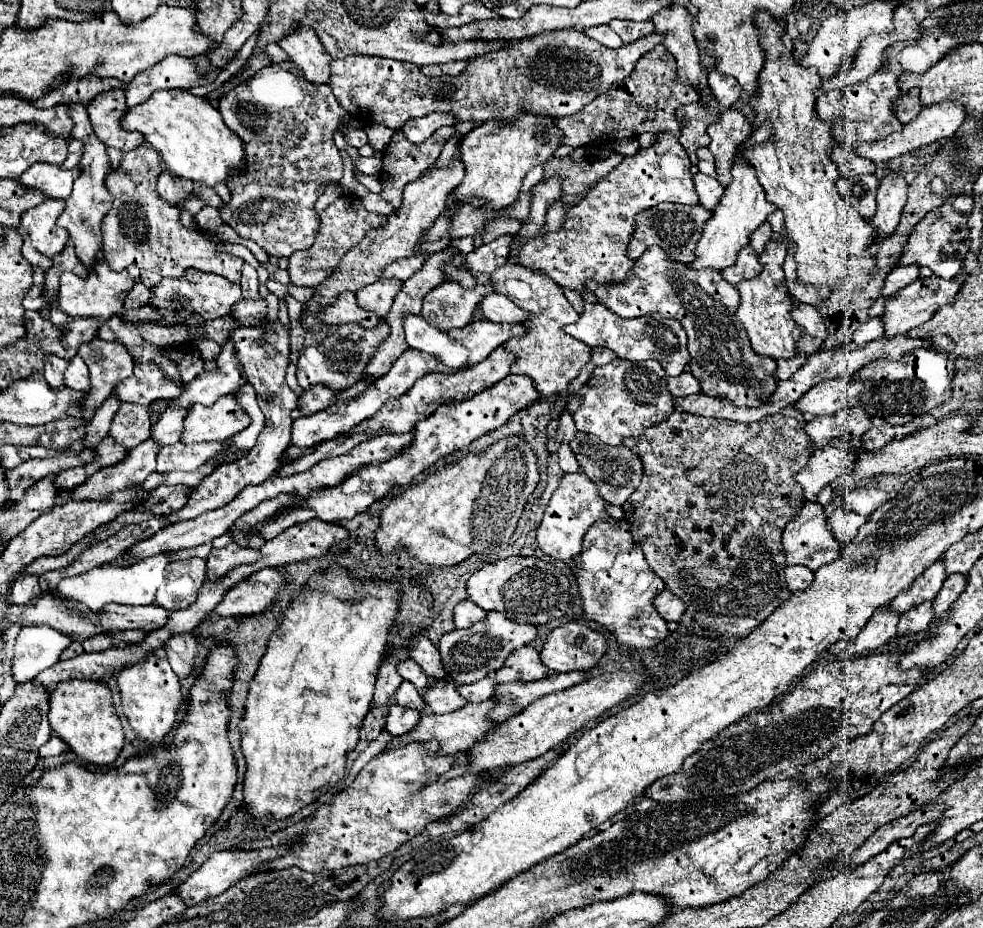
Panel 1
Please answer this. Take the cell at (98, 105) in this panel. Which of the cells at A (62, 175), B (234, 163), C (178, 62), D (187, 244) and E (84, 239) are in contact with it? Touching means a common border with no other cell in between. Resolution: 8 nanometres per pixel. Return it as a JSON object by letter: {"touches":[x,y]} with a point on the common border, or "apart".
{"A":"apart","B":{"touches":[129,130]},"C":{"touches":[125,99]},"D":{"touches":[134,148]},"E":{"touches":[92,127]}}

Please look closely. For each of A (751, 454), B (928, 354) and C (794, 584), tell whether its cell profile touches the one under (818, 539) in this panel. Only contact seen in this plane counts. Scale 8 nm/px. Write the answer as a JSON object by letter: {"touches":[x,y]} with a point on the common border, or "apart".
{"A":{"touches":[782,546]},"B":"apart","C":{"touches":[802,566]}}

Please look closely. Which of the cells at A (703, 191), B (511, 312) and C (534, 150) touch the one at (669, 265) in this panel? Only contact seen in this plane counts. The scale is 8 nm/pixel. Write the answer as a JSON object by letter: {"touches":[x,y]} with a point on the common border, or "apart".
{"A":"apart","B":"apart","C":"apart"}

